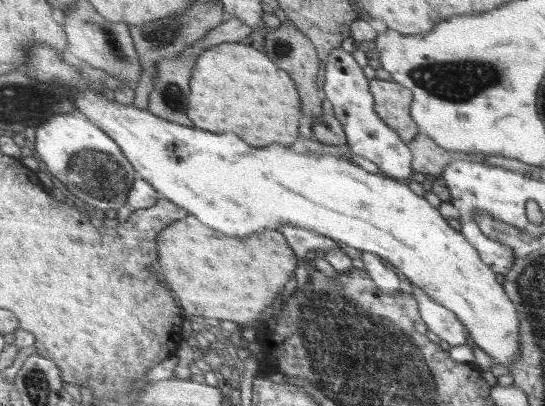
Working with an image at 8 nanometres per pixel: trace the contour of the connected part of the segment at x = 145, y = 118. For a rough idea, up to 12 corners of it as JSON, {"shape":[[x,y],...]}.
{"shape":[[69,86],[164,198],[225,235],[292,225],[376,254],[507,366],[505,287],[406,184],[252,148]]}

